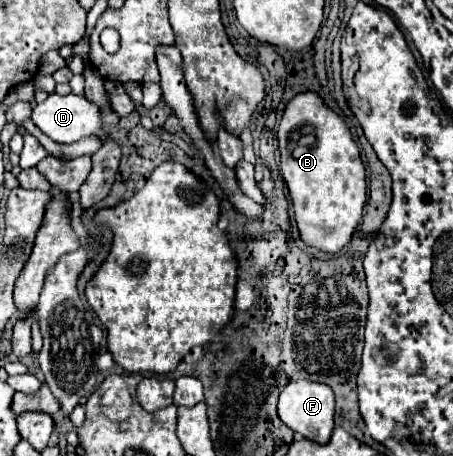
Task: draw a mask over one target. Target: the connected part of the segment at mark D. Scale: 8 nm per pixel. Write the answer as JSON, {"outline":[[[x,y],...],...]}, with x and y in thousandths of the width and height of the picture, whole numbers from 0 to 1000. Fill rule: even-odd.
{"outline":[[[163,204],[137,213],[137,208],[106,208],[102,221],[84,226],[71,243],[71,265],[79,270],[79,279],[102,292],[115,309],[124,314],[163,314],[190,300],[216,300],[216,305],[234,305],[238,292],[225,274],[225,257],[221,257],[221,235],[212,235],[208,226],[190,221],[185,213],[172,213]]]}

